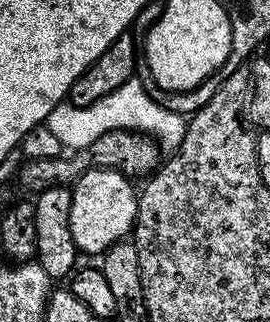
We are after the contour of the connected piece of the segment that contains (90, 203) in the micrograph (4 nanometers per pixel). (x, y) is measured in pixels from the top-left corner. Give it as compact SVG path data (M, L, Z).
M91 168L73 183L71 200L71 236L82 255L100 256L105 250L122 241L132 231L137 220L138 191L126 175L118 170Z

